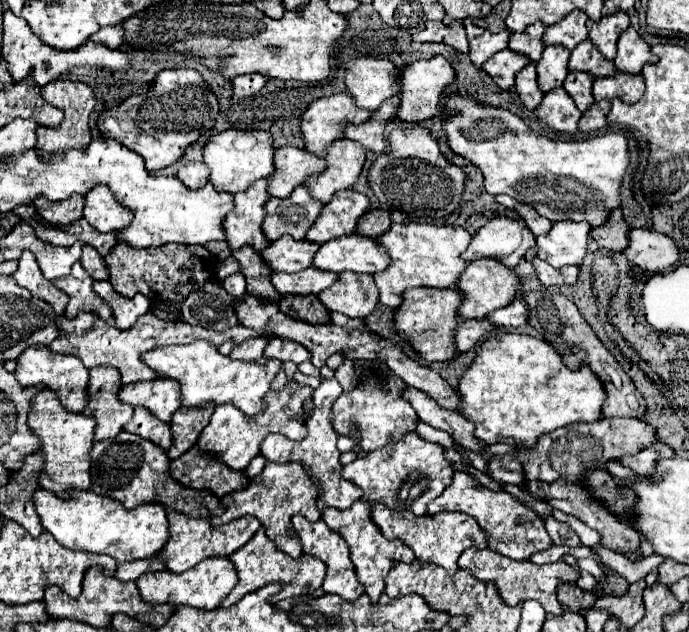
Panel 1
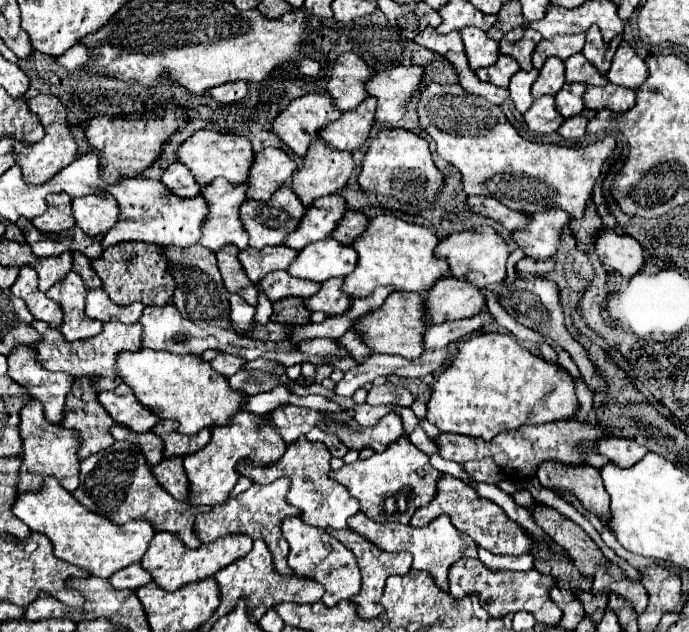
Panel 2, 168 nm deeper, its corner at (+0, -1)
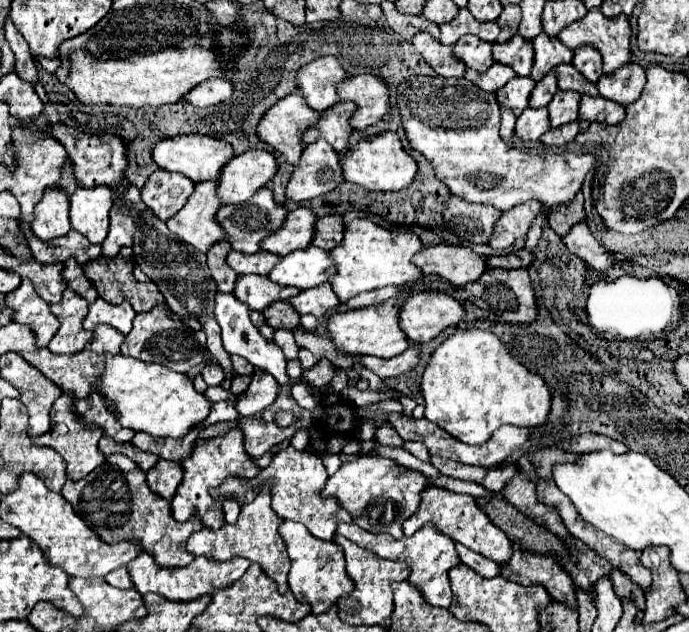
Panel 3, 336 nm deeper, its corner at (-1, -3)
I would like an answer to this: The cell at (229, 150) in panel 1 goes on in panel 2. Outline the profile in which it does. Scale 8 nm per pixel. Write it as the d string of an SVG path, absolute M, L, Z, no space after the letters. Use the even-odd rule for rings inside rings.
M210 129L196 131L176 151L176 161L186 165L192 177L196 179L196 183L200 185L208 185L208 181L216 177L224 177L232 185L240 185L248 179L248 169L252 165L252 159L254 159L254 153L252 153L252 145L248 139L230 135L230 133L214 133Z

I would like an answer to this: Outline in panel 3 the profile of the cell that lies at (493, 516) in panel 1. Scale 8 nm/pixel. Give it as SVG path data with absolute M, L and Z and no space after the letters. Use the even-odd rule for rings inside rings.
M429 485L425 487L425 491L421 493L421 507L417 509L417 513L413 517L409 517L403 523L403 533L409 537L413 535L417 529L421 529L427 521L431 521L441 533L449 535L453 541L463 543L465 547L469 547L471 551L477 551L497 563L505 563L511 555L513 555L513 545L507 539L507 535L497 529L491 519L481 511L481 507L477 505L477 499L473 495L463 495L463 493L453 493L447 491L443 487L435 487Z

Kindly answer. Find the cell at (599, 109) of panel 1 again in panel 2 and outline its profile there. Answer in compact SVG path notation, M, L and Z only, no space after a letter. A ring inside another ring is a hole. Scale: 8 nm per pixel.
M576 115L576 117L570 117L566 119L560 127L558 127L558 135L562 135L564 139L580 139L584 133L586 133L586 125L588 125L588 119L582 117L582 115Z

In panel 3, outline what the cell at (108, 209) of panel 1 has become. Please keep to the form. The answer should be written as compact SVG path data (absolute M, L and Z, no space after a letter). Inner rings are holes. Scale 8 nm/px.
M77 187L69 203L71 227L83 233L91 243L103 243L109 233L109 211L113 207L109 187Z

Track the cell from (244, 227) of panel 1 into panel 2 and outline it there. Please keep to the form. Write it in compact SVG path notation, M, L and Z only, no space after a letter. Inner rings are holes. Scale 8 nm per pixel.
M216 179L204 185L200 193L208 203L200 243L214 253L228 243L234 243L238 249L246 249L248 233L238 217L238 207L246 201L246 185L232 187L226 179Z

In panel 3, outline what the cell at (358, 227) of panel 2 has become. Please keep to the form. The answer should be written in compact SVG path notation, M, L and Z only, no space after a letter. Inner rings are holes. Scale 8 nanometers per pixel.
M327 215L327 217L319 217L317 225L315 225L315 237L313 237L313 245L331 251L333 247L337 247L343 239L343 231L345 231L345 221L341 215Z

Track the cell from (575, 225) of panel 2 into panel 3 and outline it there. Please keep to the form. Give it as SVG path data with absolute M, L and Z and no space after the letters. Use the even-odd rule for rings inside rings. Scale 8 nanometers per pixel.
M579 193L569 205L561 205L561 207L553 207L553 211L549 211L547 215L551 229L565 237L567 231L571 231L573 225L585 221L585 209L583 209L583 193Z

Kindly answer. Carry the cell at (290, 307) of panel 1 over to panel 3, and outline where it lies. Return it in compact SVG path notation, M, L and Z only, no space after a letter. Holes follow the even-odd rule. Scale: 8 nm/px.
M277 301L269 305L267 309L263 309L263 315L273 329L295 331L299 327L299 313L293 309L289 301Z

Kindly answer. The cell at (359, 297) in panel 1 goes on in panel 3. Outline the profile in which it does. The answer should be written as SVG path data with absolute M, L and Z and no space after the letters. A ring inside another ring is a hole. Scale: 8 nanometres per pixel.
M323 283L319 287L309 289L309 291L301 291L297 297L291 297L289 303L295 307L295 311L299 315L311 313L317 319L321 319L321 315L325 315L335 305L339 305L339 299L333 293L333 289L329 287L329 283Z

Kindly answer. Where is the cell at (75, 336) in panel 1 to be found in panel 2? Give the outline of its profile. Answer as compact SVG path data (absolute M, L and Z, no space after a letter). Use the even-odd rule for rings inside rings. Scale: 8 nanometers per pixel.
M116 319L104 323L104 329L100 335L88 339L88 341L76 341L76 343L68 343L64 341L64 337L60 337L58 329L48 329L48 325L44 325L42 321L32 321L32 327L40 333L40 341L34 345L36 349L36 357L42 363L44 369L48 371L64 371L68 375L72 375L74 379L80 377L90 377L94 379L94 387L96 391L104 391L106 389L106 379L114 381L116 385L122 383L116 377L116 367L114 367L114 359L116 353L120 351L136 351L140 349L140 325L124 325Z

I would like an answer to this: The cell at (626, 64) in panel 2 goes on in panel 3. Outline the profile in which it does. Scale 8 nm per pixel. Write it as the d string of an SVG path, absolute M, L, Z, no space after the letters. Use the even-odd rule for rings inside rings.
M629 63L613 75L603 75L597 81L597 89L605 99L613 99L621 105L629 105L641 97L645 87L645 69L639 63Z

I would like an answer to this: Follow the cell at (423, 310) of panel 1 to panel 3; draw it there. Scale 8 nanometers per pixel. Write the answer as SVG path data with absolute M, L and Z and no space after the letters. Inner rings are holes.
M387 299L385 303L375 307L335 313L329 319L327 329L335 347L351 355L373 355L381 359L391 359L401 355L409 347L409 339L405 339L405 331L401 331L399 325L399 303L395 299Z

